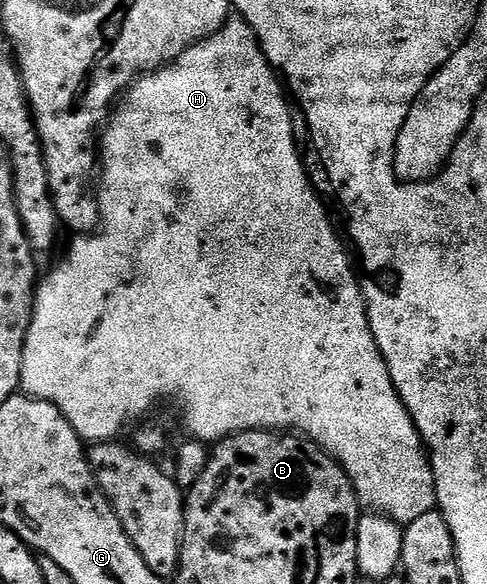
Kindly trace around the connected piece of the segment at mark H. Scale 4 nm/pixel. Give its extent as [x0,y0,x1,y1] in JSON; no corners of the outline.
[20,18,436,526]

